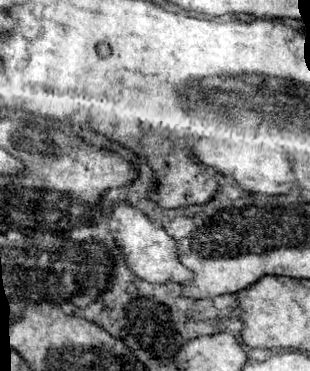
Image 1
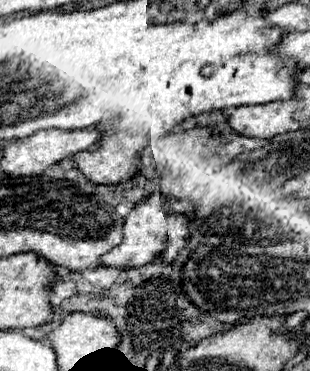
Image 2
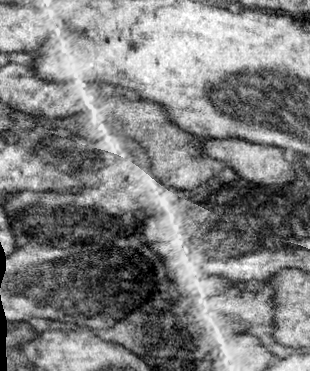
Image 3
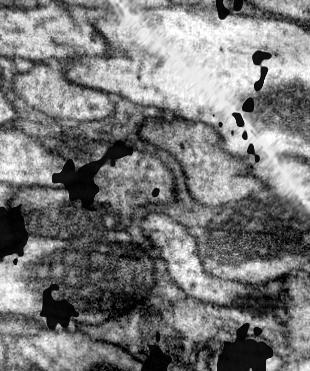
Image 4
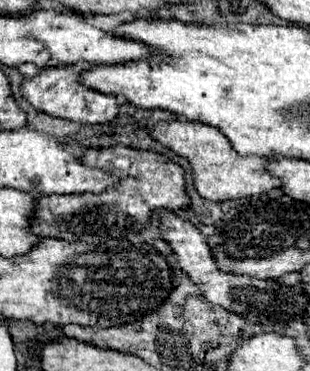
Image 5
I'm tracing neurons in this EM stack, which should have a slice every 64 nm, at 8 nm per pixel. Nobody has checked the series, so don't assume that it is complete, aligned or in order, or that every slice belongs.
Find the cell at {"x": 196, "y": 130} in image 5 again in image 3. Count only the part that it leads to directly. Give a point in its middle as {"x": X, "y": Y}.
{"x": 176, "y": 159}

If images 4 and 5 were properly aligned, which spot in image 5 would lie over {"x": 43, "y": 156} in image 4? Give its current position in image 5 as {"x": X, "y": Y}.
{"x": 43, "y": 162}

